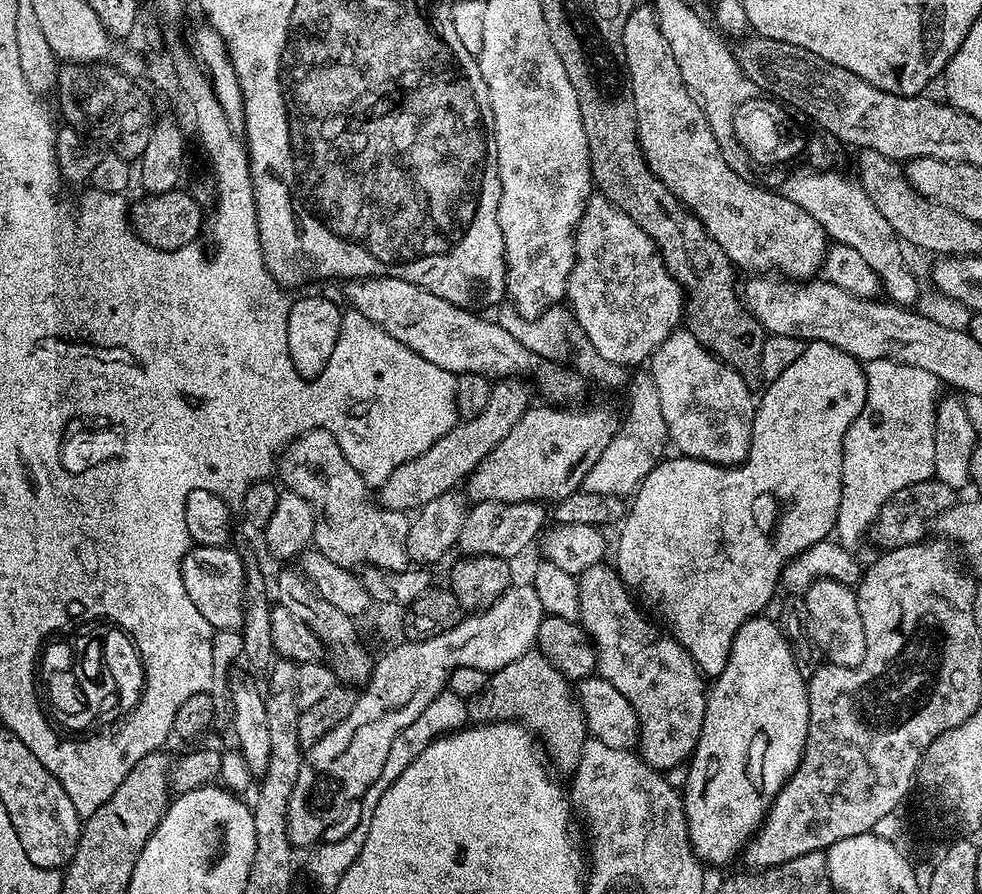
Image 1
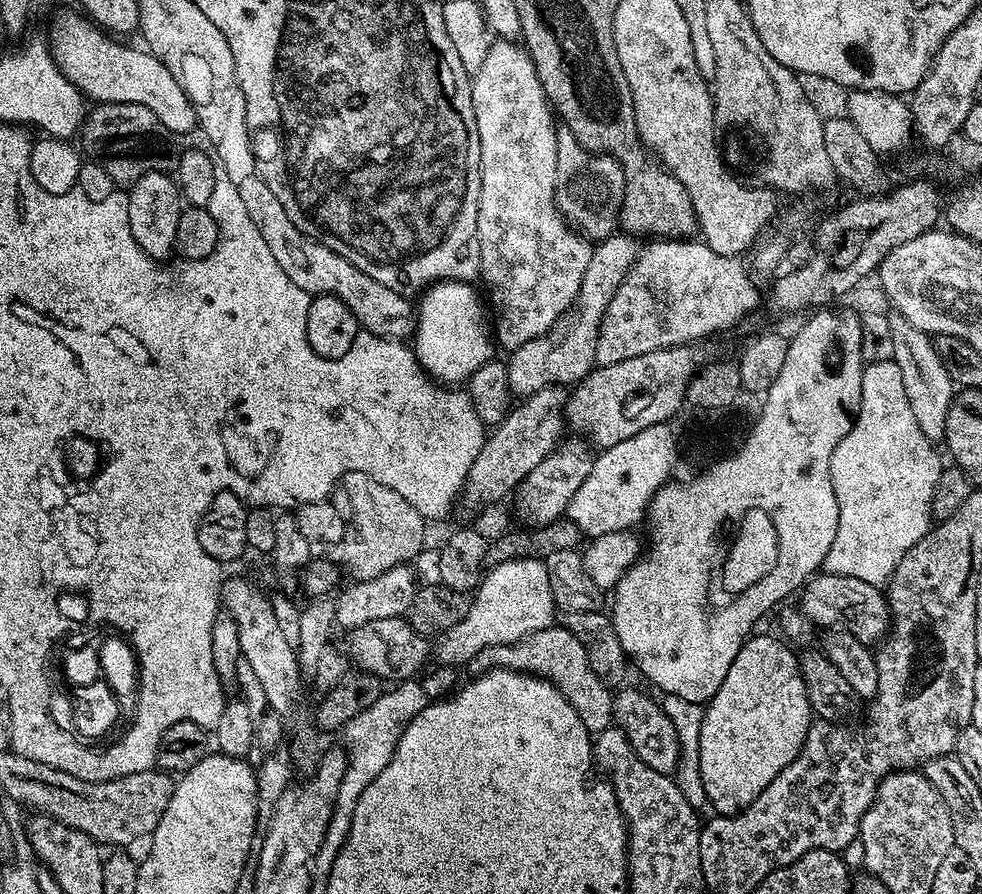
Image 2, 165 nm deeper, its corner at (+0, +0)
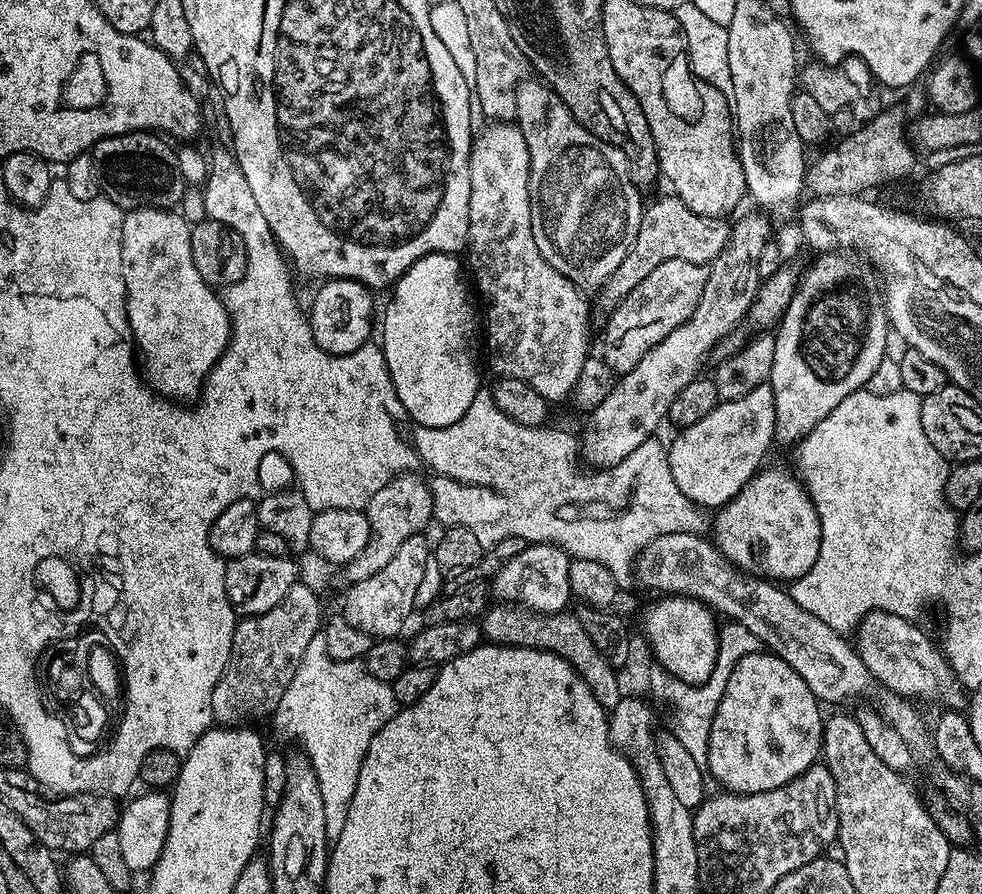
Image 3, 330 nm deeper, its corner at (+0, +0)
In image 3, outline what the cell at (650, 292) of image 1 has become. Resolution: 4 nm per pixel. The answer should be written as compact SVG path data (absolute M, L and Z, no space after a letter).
M674 258L670 262L662 262L607 317L608 325L604 328L604 352L602 359L613 372L623 374L634 370L638 362L651 348L658 346L666 334L678 330L694 314L698 302L702 298L703 287L709 269L702 264L682 262L682 258Z

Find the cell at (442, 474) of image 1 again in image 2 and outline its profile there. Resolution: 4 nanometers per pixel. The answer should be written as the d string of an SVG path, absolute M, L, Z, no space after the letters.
M613 234L607 240L599 241L592 249L580 293L570 311L561 316L559 322L545 336L534 338L511 351L509 356L512 357L507 357L506 363L510 374L508 391L513 397L527 398L555 384L575 386L597 367L600 323L606 314L606 306L610 306L610 298L614 298L618 286L622 286L637 258L638 247L636 248L635 242L637 243L628 234Z

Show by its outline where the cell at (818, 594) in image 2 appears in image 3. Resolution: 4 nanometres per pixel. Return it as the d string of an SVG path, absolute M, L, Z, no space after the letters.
M889 612L866 614L854 629L854 647L862 658L873 681L889 693L913 702L937 700L945 709L960 710L965 707L966 696L952 666L943 651L919 628L919 623Z

